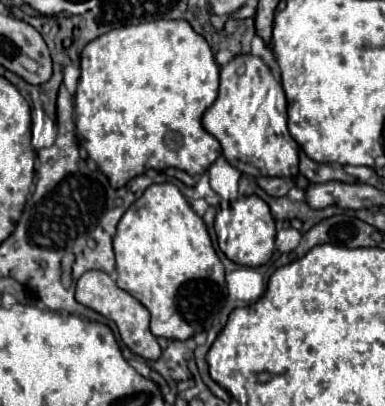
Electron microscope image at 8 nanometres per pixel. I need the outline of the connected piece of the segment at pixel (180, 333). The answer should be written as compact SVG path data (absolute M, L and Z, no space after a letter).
M173 183L151 185L145 193L125 211L113 237L117 259L117 285L133 295L151 313L151 333L155 337L185 341L211 325L211 315L225 301L225 269L219 261L203 219L191 209L187 199Z

